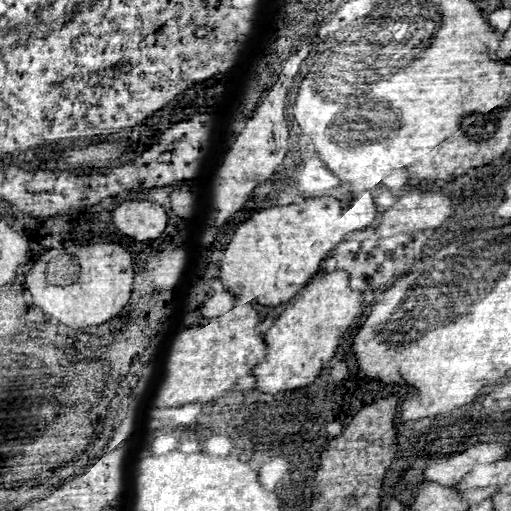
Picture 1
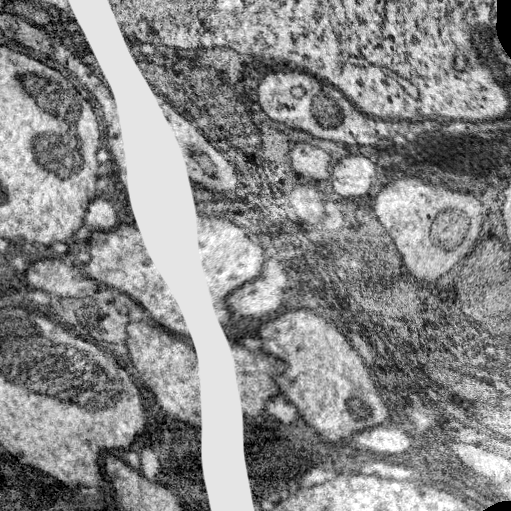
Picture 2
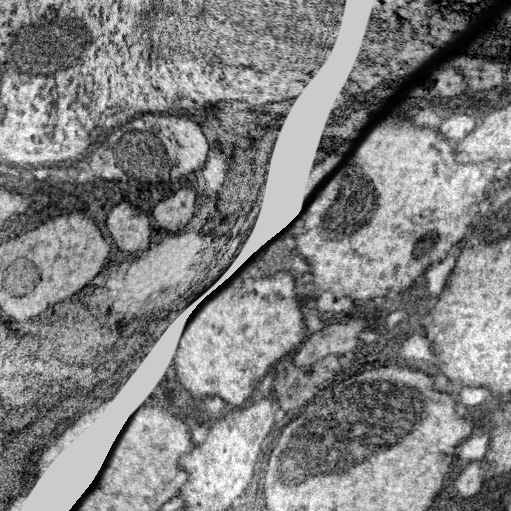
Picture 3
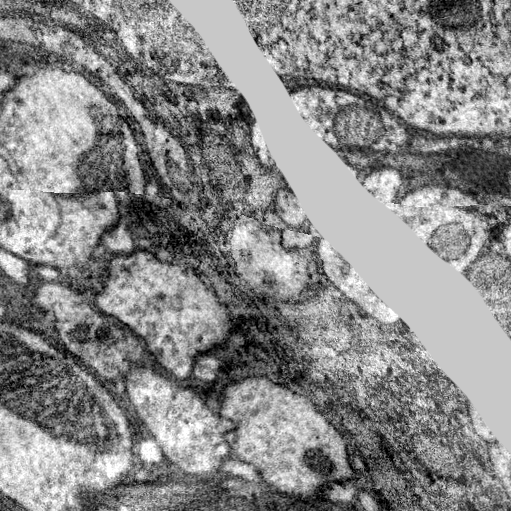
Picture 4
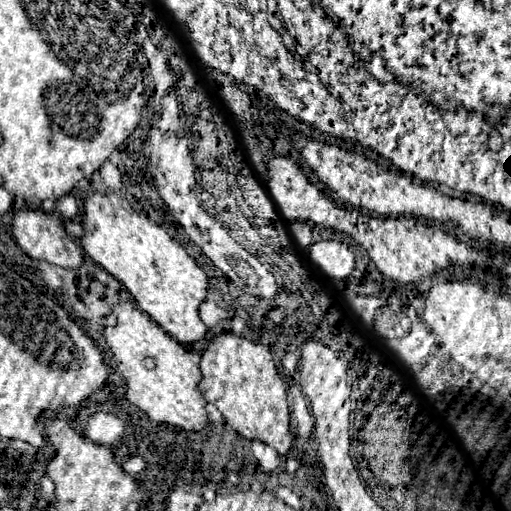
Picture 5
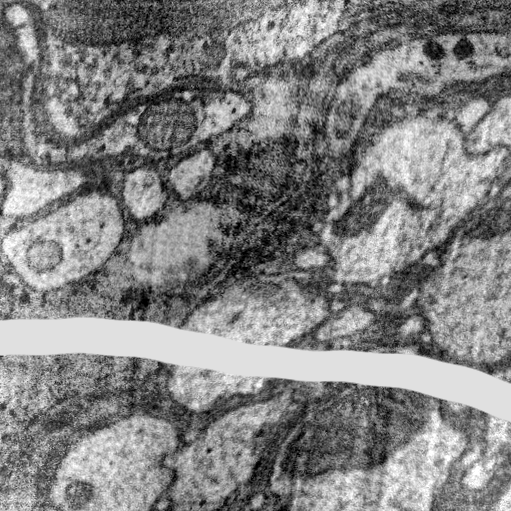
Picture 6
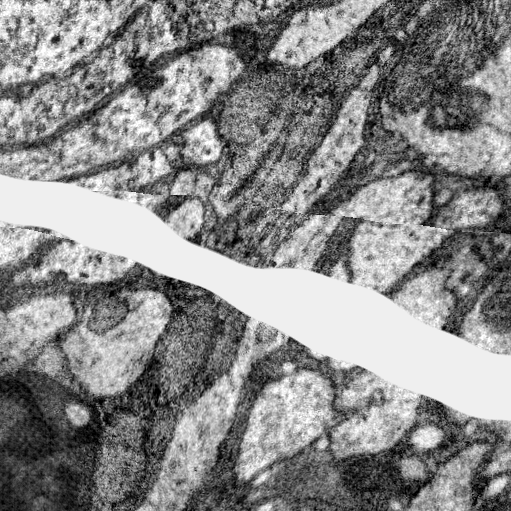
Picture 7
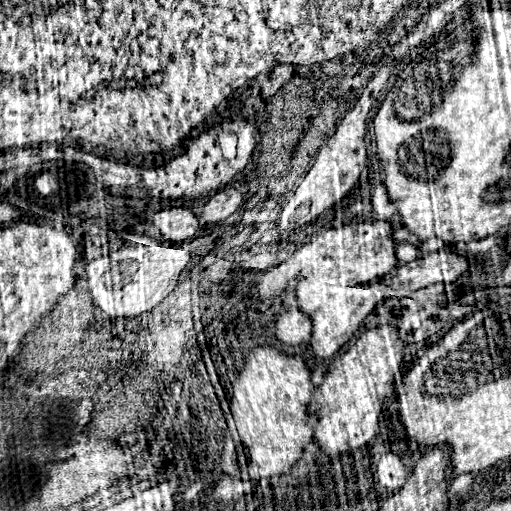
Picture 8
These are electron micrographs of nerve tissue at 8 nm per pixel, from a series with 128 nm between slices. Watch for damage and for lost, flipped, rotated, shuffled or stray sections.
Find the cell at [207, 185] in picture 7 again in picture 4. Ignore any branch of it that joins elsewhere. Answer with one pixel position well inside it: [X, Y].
[292, 210]

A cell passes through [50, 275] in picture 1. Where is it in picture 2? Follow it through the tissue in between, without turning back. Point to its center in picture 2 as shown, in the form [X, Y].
[432, 230]

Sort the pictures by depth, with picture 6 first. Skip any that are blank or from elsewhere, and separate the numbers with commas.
6, 3, 4, 2, 8, 1, 5, 7

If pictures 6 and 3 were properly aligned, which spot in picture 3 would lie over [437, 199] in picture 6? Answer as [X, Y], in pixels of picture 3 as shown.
[415, 220]

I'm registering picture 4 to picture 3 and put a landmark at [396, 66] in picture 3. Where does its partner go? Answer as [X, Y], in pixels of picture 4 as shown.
[104, 12]

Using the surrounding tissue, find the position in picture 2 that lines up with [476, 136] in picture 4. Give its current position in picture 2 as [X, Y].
[432, 121]

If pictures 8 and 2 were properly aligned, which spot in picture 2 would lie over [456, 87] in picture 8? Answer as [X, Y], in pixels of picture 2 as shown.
[7, 93]

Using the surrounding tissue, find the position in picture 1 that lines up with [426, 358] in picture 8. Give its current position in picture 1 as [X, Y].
[364, 316]

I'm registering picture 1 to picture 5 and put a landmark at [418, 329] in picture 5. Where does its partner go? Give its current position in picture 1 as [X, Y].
[41, 273]

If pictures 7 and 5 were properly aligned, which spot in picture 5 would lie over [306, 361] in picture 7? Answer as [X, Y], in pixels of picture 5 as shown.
[212, 320]

